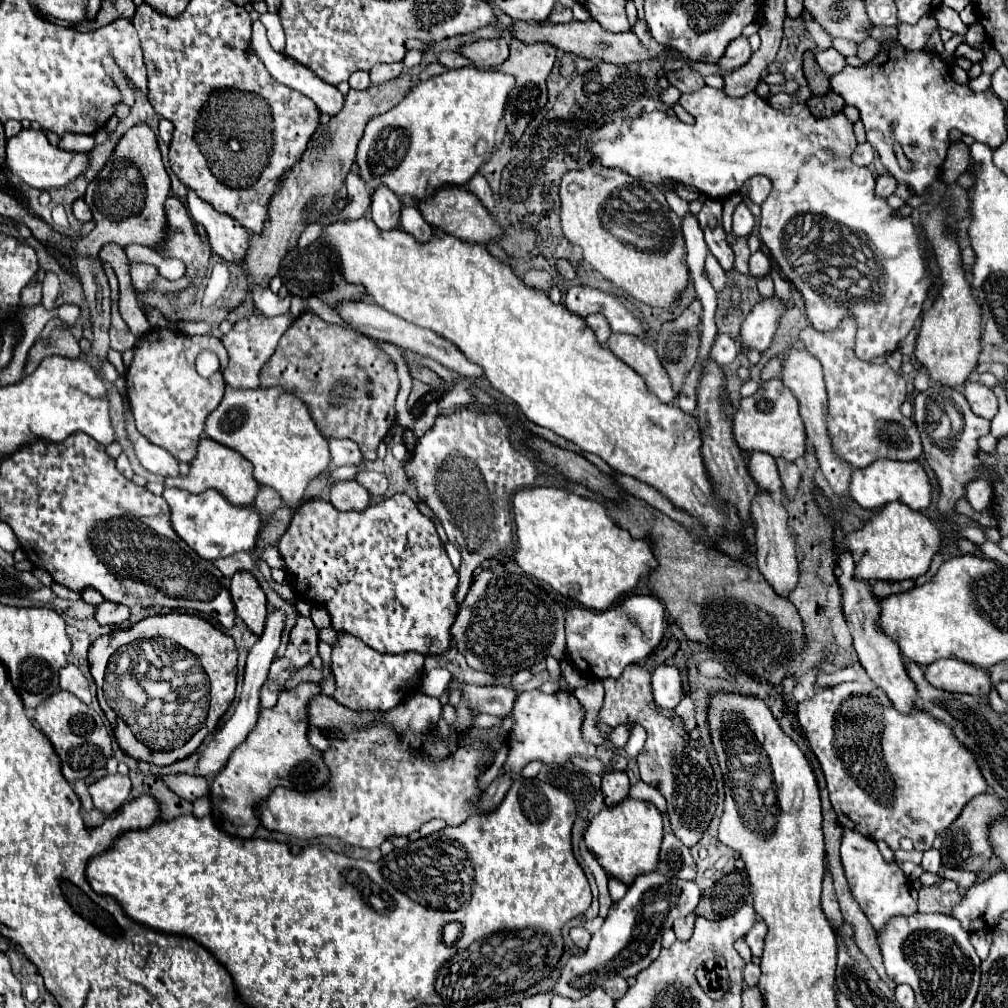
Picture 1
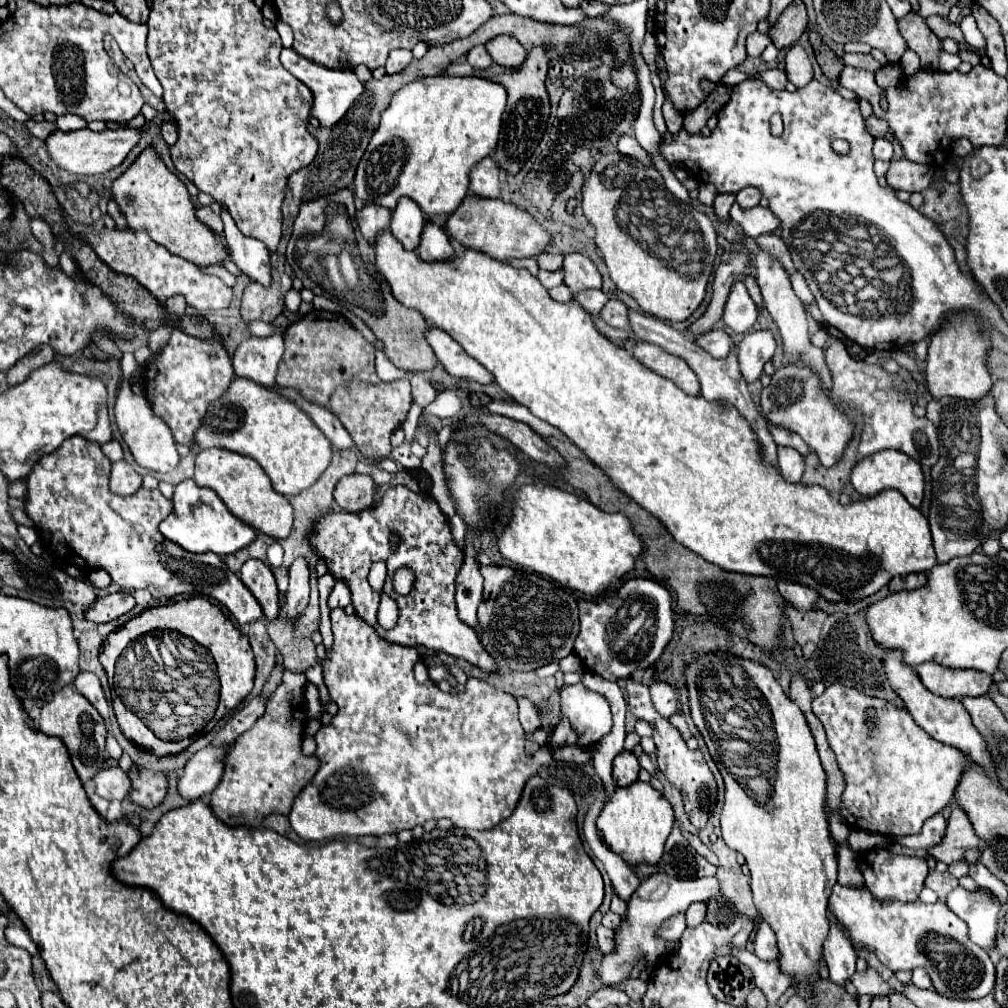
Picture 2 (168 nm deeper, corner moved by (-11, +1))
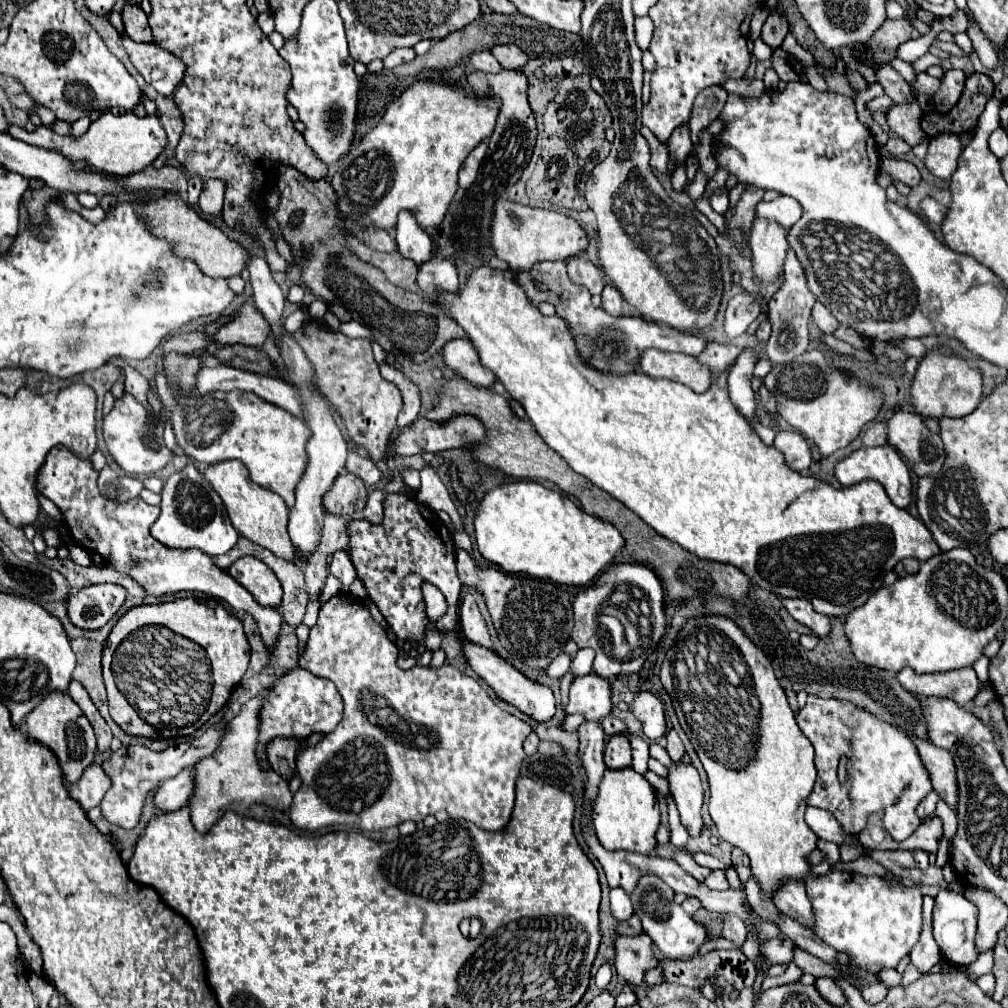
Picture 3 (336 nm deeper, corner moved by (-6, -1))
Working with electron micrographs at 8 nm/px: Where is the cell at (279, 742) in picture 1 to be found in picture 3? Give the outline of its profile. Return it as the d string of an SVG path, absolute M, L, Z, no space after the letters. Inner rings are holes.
M265 697L249 699L241 713L227 723L227 733L223 735L219 749L215 755L203 759L195 767L195 795L191 799L191 821L197 831L209 831L225 811L235 811L239 815L247 815L253 803L265 803L277 811L285 811L291 801L293 793L289 789L287 779L283 779L273 769L265 771L259 765L257 745L259 745L259 711L263 709Z

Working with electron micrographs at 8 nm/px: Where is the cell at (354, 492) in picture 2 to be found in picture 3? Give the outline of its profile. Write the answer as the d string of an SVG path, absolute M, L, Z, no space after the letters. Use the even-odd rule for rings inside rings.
M341 473L329 493L323 497L323 505L329 513L341 517L355 517L365 509L367 503L367 487L365 483L351 473Z

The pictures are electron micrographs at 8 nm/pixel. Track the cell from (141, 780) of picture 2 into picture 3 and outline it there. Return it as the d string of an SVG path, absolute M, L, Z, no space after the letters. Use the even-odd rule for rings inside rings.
M221 719L219 723L215 723L213 727L209 727L201 737L197 737L191 743L175 743L171 747L167 747L161 753L155 753L147 747L121 747L119 751L115 751L111 755L109 761L105 761L101 767L107 771L107 775L111 777L113 785L107 791L107 795L101 801L101 811L103 817L119 827L125 829L133 829L139 823L145 799L151 791L157 791L157 787L165 781L175 777L179 771L183 769L193 769L195 763L199 763L199 759L205 759L207 755L213 755L219 739L223 735L223 731L227 731L227 721Z

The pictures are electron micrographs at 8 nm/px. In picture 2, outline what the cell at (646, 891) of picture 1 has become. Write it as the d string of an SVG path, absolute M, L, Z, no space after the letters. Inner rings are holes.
M656 873L652 877L648 877L648 881L642 881L640 887L636 889L636 893L632 895L632 899L628 901L628 915L622 921L620 929L616 929L616 951L612 951L610 955L604 955L598 967L598 975L600 981L604 985L612 985L612 983L620 983L622 979L628 979L634 963L644 957L646 961L656 963L664 953L666 953L666 941L662 941L656 935L658 925L680 913L686 911L692 903L696 901L708 901L710 897L720 895L720 881L716 877L702 877L702 879L692 879L692 881L680 881L680 879L672 879L666 873Z

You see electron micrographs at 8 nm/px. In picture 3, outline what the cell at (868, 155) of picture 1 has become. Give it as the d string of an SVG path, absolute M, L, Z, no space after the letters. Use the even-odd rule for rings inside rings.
M891 137L887 143L879 145L879 149L889 151L893 157L899 157L899 155L903 155L903 153L911 151L911 147L909 147L909 145L907 145L903 139L899 139L899 137Z

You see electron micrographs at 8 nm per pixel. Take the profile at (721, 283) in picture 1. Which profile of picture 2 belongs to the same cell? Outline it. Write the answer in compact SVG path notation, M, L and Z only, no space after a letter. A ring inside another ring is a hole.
M736 281L724 309L724 323L734 333L748 333L756 323L756 317L758 317L758 311L752 297L748 295L746 285L742 281Z

